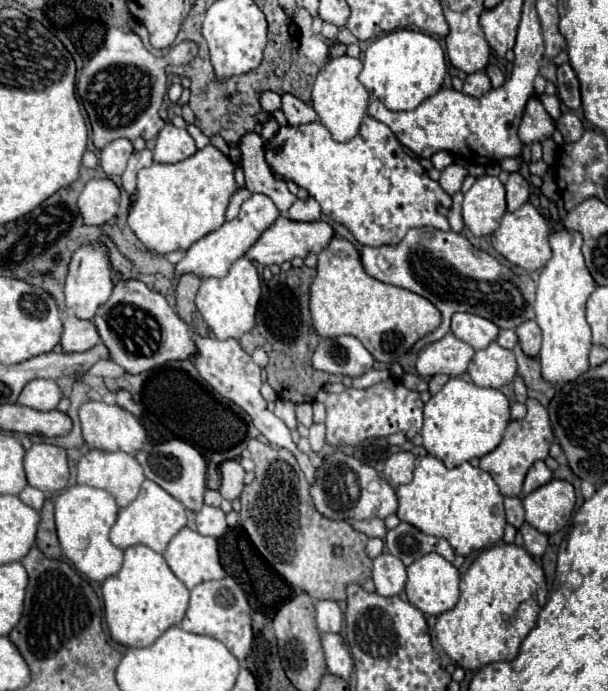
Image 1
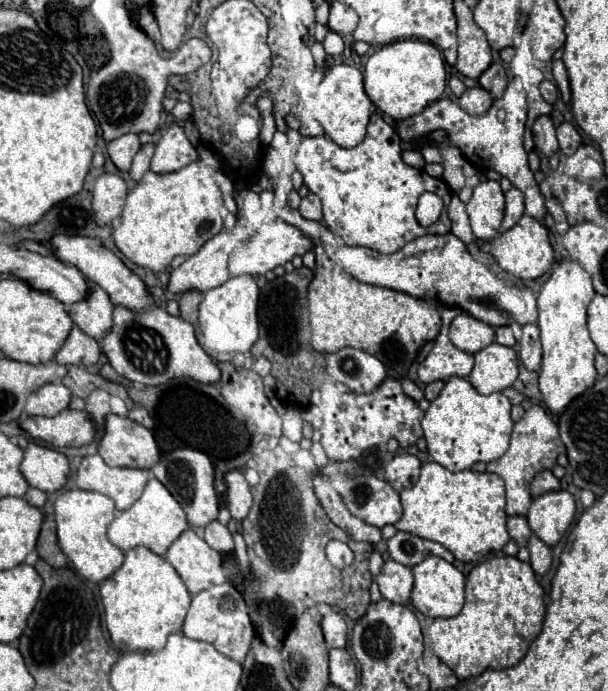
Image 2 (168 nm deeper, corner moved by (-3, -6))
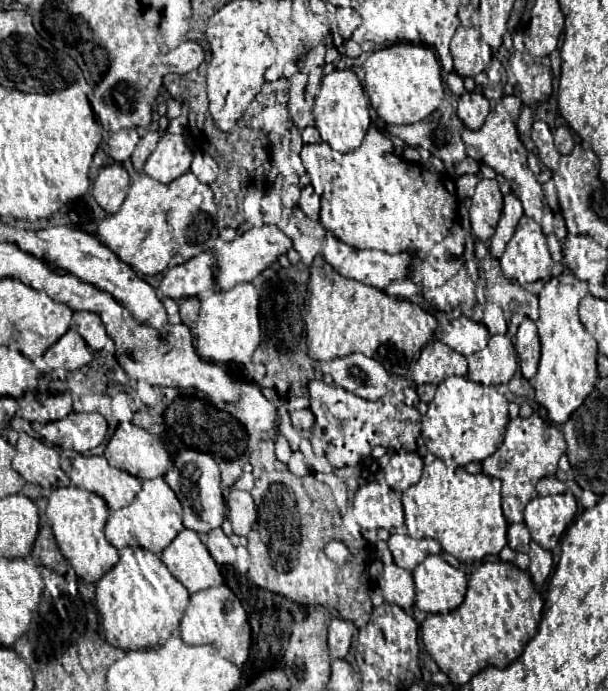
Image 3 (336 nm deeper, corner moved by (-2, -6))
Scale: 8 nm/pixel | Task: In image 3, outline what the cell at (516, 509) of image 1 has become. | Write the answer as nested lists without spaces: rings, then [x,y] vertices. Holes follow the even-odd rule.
[[[509,525],[507,529],[507,539],[509,539],[509,547],[515,553],[527,553],[529,547],[529,533],[523,525]]]

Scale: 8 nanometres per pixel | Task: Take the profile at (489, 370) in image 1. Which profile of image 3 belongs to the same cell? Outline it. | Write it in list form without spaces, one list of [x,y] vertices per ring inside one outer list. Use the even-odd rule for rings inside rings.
[[[491,335],[485,349],[467,357],[469,379],[483,385],[507,383],[517,369],[517,353],[507,335]]]

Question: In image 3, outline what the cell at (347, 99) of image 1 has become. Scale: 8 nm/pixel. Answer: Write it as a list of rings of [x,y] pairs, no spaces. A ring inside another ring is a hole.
[[[335,69],[323,77],[313,105],[313,115],[315,115],[315,129],[319,131],[321,141],[327,143],[333,151],[351,153],[361,145],[369,129],[371,117],[368,97],[353,70]]]

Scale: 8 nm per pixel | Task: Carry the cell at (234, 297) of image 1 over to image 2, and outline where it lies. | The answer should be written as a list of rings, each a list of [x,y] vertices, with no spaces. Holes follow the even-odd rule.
[[[252,275],[230,277],[224,285],[202,295],[200,303],[200,335],[202,345],[210,353],[246,353],[258,339],[258,285]]]

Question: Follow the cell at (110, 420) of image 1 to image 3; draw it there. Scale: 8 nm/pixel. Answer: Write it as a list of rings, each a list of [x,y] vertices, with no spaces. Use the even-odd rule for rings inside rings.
[[[121,423],[117,427],[105,449],[105,457],[111,467],[127,471],[137,479],[163,477],[169,465],[169,455],[165,453],[159,437],[133,423]]]

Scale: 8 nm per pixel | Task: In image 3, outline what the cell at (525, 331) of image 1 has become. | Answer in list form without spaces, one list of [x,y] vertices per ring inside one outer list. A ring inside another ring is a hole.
[[[523,319],[517,335],[515,335],[515,351],[519,355],[519,369],[525,379],[531,379],[537,373],[539,365],[539,337],[535,323],[531,319]]]

